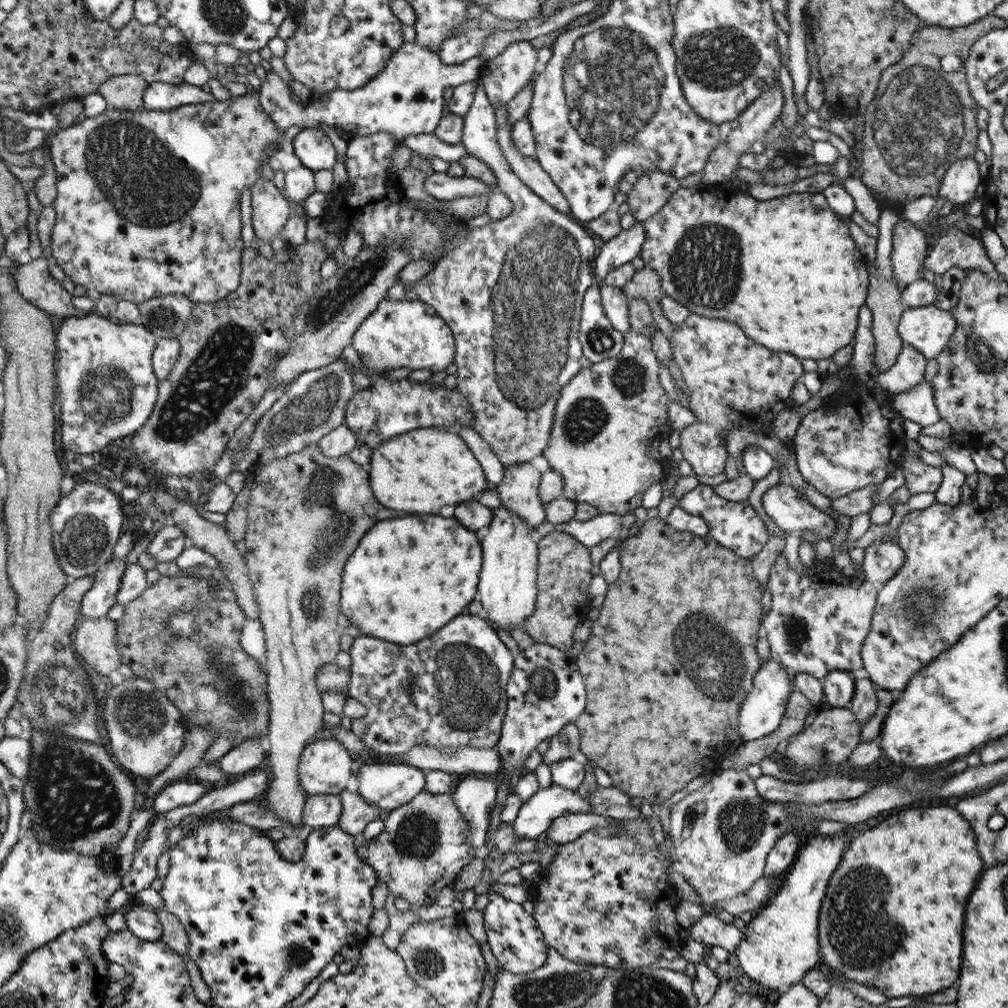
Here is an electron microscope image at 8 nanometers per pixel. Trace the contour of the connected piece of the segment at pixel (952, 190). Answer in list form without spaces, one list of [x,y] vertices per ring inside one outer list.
[[[972,157],[952,164],[943,176],[937,197],[954,204],[971,203],[976,195],[976,188],[985,183],[978,165]]]

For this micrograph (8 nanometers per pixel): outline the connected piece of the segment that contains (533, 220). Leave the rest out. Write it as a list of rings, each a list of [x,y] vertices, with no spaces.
[[[480,75],[476,78],[477,91],[474,93],[474,100],[468,112],[463,116],[463,133],[462,144],[465,146],[467,155],[474,156],[482,162],[486,163],[495,174],[497,182],[497,191],[504,193],[513,202],[513,211],[502,220],[490,221],[487,226],[474,227],[468,224],[467,237],[463,239],[457,248],[450,254],[432,267],[429,273],[424,275],[415,285],[410,288],[419,295],[418,300],[425,302],[427,305],[433,306],[434,310],[445,320],[450,327],[453,337],[455,338],[456,350],[452,364],[457,366],[455,374],[457,379],[458,394],[462,394],[462,398],[466,398],[466,402],[471,404],[473,410],[472,430],[478,433],[497,454],[504,468],[506,465],[514,463],[530,463],[536,456],[543,454],[543,450],[548,446],[550,434],[552,432],[552,424],[554,422],[554,413],[556,402],[562,392],[562,388],[571,382],[581,370],[579,360],[583,356],[583,346],[579,341],[579,320],[581,317],[581,304],[583,296],[588,287],[594,284],[593,280],[593,262],[598,252],[599,241],[588,231],[582,223],[577,222],[574,218],[562,212],[558,212],[554,207],[550,206],[545,200],[542,200],[525,182],[522,182],[514,171],[508,160],[504,158],[502,149],[497,139],[497,120],[495,108],[490,104],[490,99],[486,96],[483,89],[484,83],[480,83]]]

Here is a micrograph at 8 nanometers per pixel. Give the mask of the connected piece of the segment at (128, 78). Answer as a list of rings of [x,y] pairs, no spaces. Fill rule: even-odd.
[[[118,75],[110,77],[100,86],[99,93],[111,108],[134,110],[143,106],[143,94],[149,82],[140,75]]]

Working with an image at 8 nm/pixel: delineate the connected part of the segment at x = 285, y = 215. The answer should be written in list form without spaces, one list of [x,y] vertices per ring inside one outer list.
[[[260,177],[251,188],[252,226],[258,240],[271,244],[289,220],[291,208],[273,181]]]

